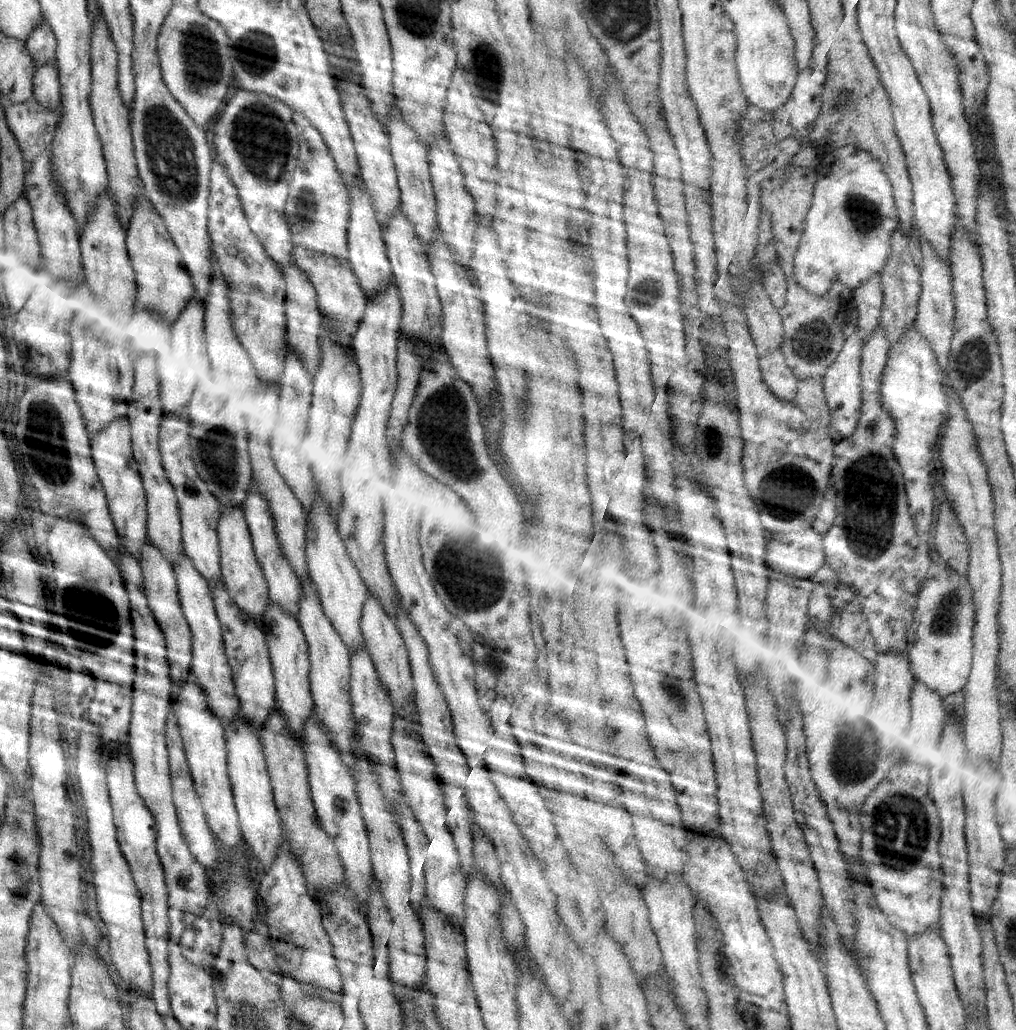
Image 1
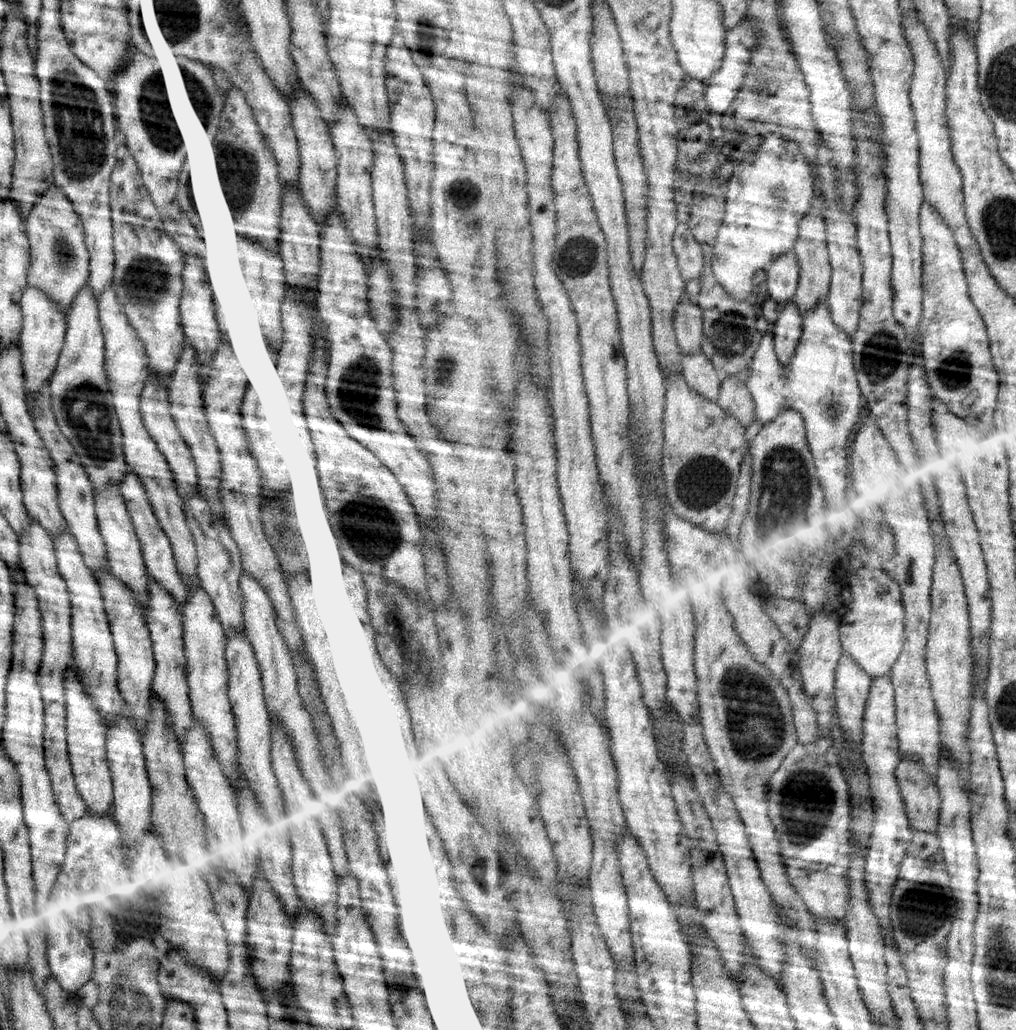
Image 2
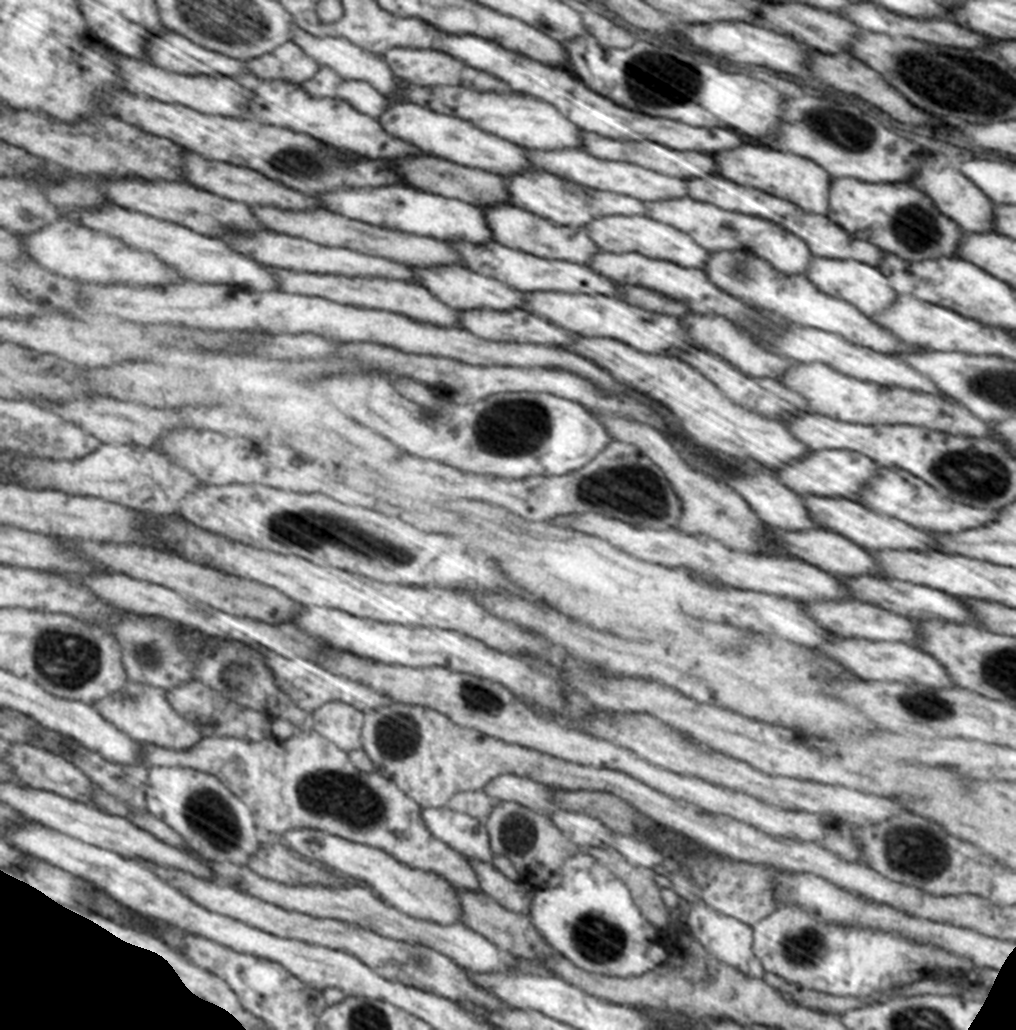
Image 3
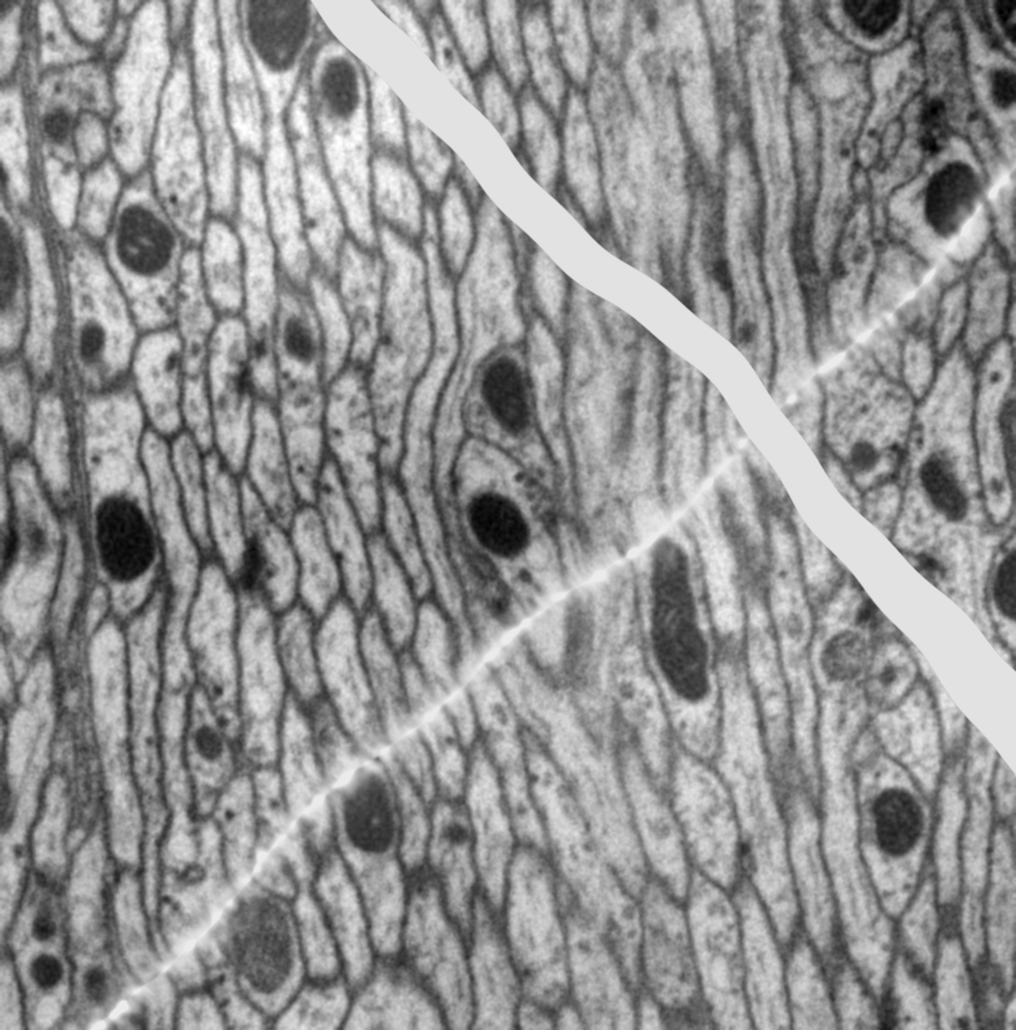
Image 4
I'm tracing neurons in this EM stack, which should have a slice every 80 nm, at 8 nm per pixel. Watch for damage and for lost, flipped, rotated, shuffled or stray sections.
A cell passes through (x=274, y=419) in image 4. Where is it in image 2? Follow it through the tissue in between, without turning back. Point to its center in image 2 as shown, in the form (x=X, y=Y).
(x=125, y=558)

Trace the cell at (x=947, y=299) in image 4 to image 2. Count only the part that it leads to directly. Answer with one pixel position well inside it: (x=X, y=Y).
(x=783, y=278)

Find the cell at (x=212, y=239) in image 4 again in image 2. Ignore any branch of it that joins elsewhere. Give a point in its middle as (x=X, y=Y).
(x=41, y=338)

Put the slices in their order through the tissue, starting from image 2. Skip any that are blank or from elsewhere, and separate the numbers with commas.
2, 1, 3, 4

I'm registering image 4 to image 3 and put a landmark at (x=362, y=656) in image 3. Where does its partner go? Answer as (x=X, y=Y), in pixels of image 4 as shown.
(x=777, y=553)

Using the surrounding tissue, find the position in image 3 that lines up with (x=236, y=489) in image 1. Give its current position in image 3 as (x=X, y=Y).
(x=700, y=268)

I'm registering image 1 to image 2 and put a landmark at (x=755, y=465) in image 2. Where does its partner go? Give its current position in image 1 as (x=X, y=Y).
(x=843, y=476)

